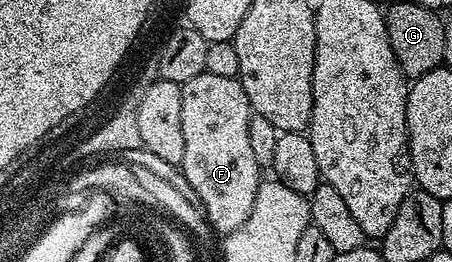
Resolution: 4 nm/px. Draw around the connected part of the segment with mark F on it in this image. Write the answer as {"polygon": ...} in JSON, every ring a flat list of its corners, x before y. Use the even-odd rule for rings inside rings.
{"polygon":[[200,73,195,75,195,79,187,79,187,83,181,86,181,94,183,95,183,159,179,168,184,171,187,183,191,183,191,187,195,191,197,201,203,210,204,220,214,225,221,232,221,235,234,233,238,227,247,219,247,215,251,215,251,207,255,203,255,191,261,185,263,180,262,166,258,165,254,153,251,152,251,142,247,136,247,123,249,122,250,107,247,95,243,91,240,80,237,77,228,77,227,75,211,75,210,73]]}

